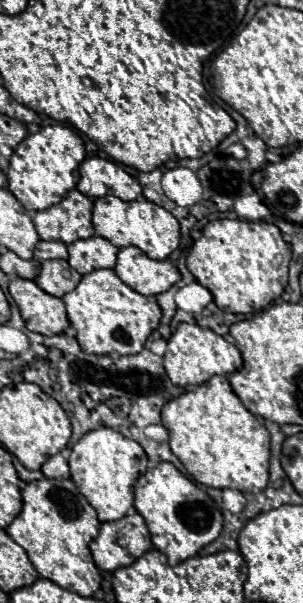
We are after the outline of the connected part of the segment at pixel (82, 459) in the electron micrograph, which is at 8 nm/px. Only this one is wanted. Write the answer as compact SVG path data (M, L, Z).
M98 428L82 436L72 446L68 464L74 484L90 502L90 506L98 512L98 520L112 522L126 516L132 508L134 484L148 470L148 456L136 440L122 436L118 430L112 428Z

